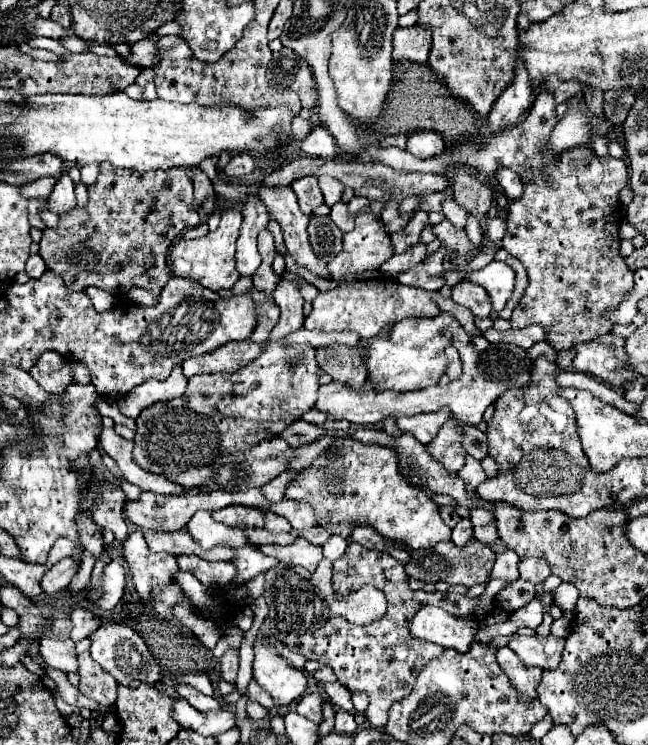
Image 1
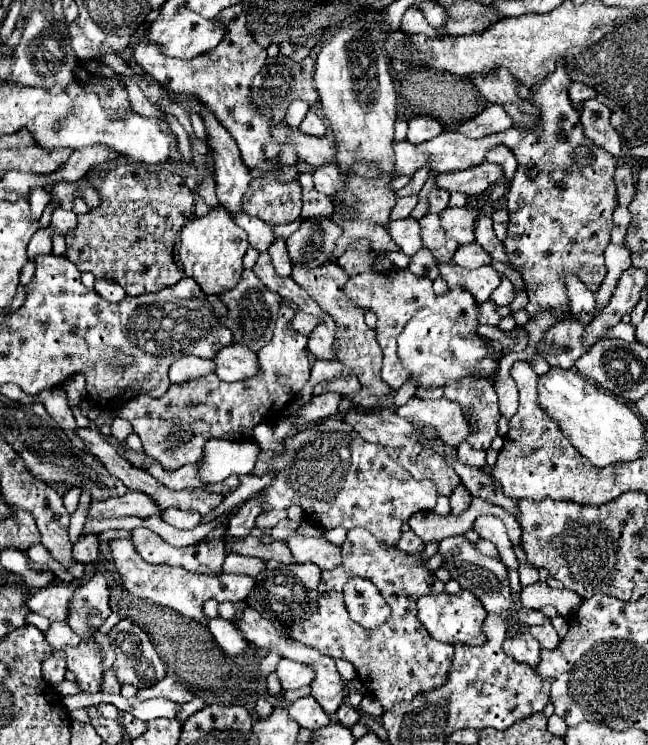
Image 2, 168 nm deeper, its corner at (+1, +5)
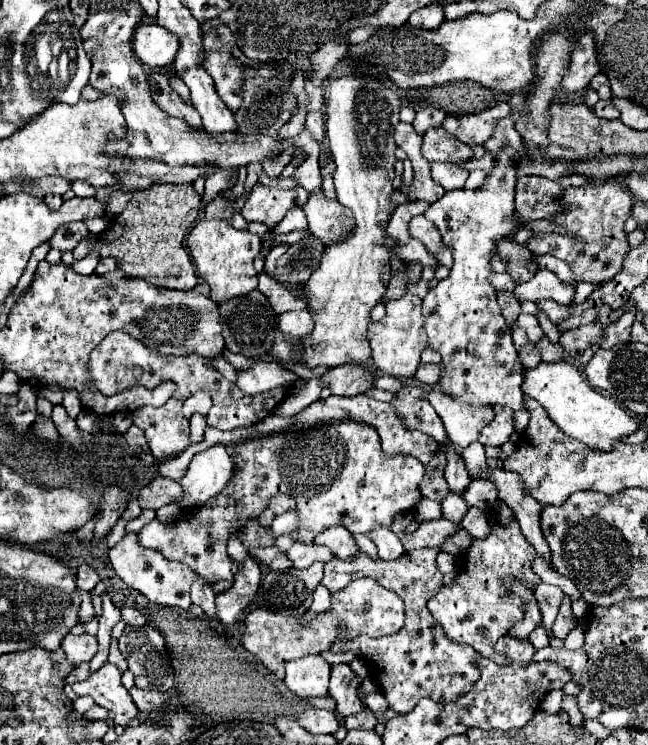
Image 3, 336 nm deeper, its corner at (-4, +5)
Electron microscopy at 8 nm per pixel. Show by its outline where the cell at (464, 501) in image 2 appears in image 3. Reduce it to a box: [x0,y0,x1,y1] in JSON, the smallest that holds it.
[444,448,470,494]

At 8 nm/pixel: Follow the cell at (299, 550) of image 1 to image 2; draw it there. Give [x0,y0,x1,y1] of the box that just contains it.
[285,532,341,570]

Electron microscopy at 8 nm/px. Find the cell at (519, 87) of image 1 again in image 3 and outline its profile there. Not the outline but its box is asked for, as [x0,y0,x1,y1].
[454,102,512,144]

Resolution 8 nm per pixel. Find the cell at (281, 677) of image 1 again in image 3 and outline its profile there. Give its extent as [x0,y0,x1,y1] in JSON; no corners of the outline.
[284,656,330,698]

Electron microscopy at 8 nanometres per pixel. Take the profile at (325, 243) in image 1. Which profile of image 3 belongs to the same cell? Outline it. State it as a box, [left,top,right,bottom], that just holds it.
[274,236,324,284]

